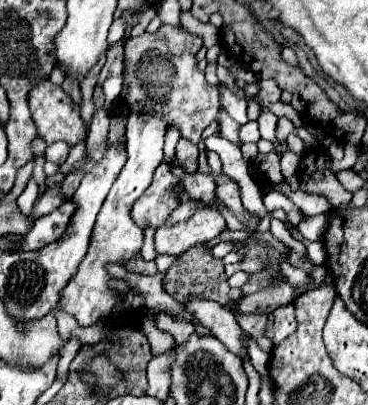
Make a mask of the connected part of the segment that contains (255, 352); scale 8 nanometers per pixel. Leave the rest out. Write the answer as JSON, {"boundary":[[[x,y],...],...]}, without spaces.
{"boundary":[[[250,336],[250,342],[248,347],[248,354],[251,359],[251,362],[255,370],[261,376],[269,375],[269,359],[271,358],[270,354],[265,353],[256,343],[252,336]]]}

